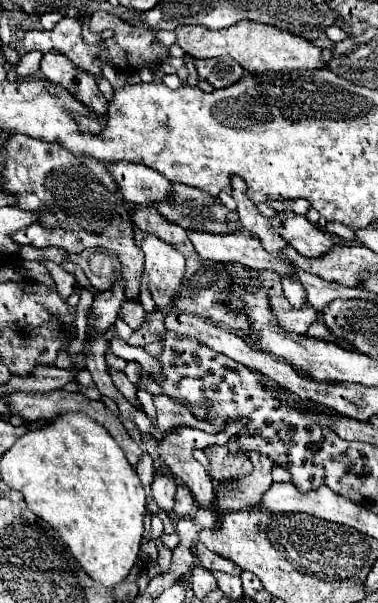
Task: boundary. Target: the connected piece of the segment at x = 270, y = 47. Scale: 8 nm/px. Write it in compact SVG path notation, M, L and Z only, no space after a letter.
M242 20L230 28L208 30L204 26L178 26L176 44L192 58L216 58L230 56L246 72L260 74L266 70L328 70L328 64L320 60L320 48L302 36L290 34L288 30L276 30L276 26Z

